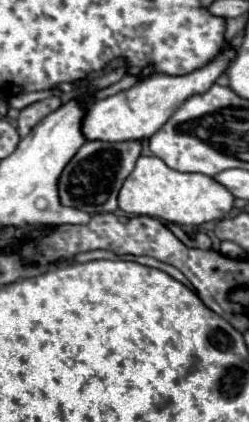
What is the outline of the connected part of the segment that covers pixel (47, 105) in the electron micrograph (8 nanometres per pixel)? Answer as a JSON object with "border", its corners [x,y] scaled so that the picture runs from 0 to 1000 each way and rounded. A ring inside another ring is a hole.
{"border":[[[193,232],[193,237],[161,237],[161,242],[145,242],[145,246],[104,251],[104,256],[80,265],[80,275],[72,275],[72,318],[80,318],[80,327],[112,322],[112,313],[120,313],[169,280],[185,280],[201,265],[233,261],[241,251],[249,251],[241,232]]]}

